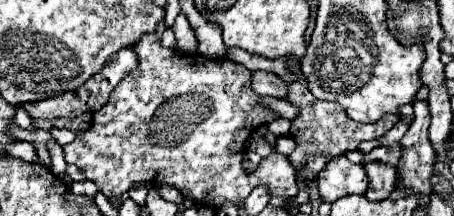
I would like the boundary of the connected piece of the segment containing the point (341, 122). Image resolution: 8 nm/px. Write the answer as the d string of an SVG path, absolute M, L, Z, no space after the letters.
M302 83L288 85L288 101L300 109L300 115L292 121L292 129L290 129L290 137L294 137L294 141L298 143L296 151L290 155L290 161L296 167L298 177L310 177L312 175L310 165L318 165L318 169L322 169L324 163L328 163L336 155L342 155L344 151L356 149L358 143L380 139L398 121L398 115L384 115L378 123L368 123L368 125L356 123L344 113L340 105L332 101L316 99Z

